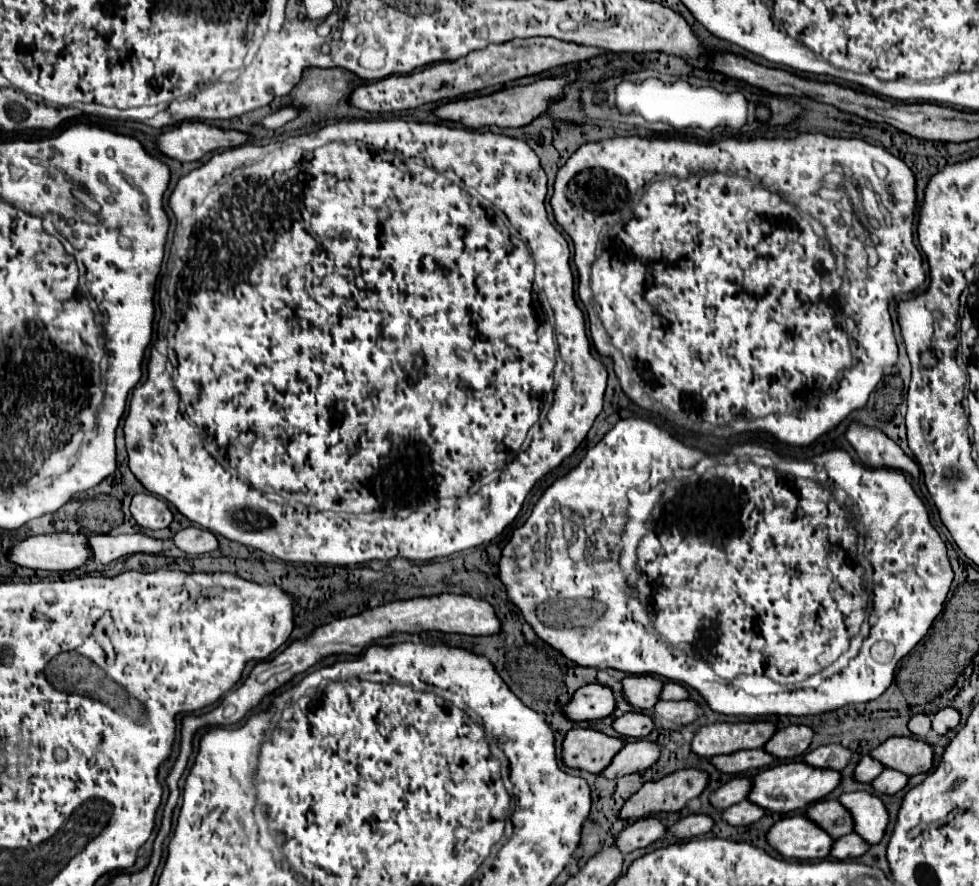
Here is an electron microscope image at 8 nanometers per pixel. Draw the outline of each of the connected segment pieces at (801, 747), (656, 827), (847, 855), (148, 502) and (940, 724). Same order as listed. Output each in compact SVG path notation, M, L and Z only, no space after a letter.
M793 724L775 732L775 736L765 744L765 750L777 758L797 758L807 752L815 732L809 726Z
M647 816L647 818L639 818L633 824L627 824L625 830L619 834L617 846L623 854L633 852L637 848L645 848L647 844L663 838L667 834L669 824L663 822L657 816Z
M847 834L835 840L835 848L831 848L831 856L837 860L853 860L863 856L871 848L869 842L865 842L859 834Z
M149 492L133 496L131 514L141 528L149 528L149 530L167 528L173 522L173 512L169 510L167 502L163 502L161 498Z
M941 708L935 716L933 716L933 730L937 730L939 734L945 734L949 730L953 730L957 724L961 722L961 714L957 708Z

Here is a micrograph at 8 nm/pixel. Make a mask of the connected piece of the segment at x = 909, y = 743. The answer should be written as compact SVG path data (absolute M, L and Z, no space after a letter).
M889 738L871 752L873 758L883 762L887 768L915 776L933 768L933 746L917 738Z

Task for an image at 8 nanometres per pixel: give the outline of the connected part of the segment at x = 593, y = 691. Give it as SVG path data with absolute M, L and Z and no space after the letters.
M587 684L575 692L573 700L565 706L565 714L573 722L597 720L597 718L605 718L613 714L615 706L617 706L615 694L609 686Z

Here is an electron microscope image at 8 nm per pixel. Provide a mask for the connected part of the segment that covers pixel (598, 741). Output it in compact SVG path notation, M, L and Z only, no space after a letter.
M573 728L563 740L563 760L569 768L583 768L599 774L623 746L625 740L619 736L609 736L593 728Z

